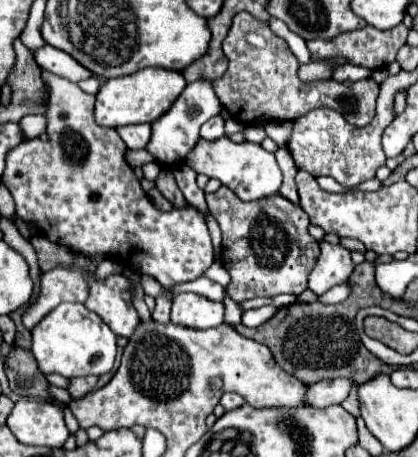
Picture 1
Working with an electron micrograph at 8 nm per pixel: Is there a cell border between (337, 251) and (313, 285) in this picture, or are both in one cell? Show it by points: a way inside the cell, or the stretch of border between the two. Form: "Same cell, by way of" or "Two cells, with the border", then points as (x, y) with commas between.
Same cell, by way of (327, 269)

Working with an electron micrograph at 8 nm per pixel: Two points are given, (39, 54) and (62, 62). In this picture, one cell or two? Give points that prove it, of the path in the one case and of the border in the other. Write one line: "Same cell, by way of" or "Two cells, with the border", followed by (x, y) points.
Same cell, by way of (51, 57)

